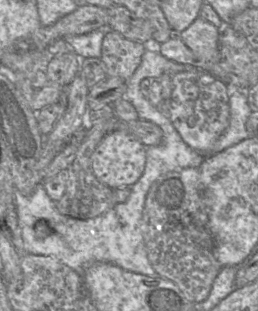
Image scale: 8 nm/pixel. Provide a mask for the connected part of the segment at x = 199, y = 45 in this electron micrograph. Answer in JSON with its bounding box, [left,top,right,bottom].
[179,17,219,62]

